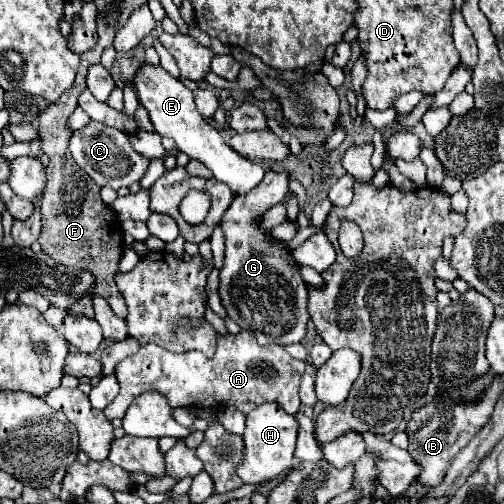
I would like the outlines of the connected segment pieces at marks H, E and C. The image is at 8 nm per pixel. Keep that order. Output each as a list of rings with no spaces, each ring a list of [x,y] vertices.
[[[261,404],[247,414],[247,428],[243,432],[243,462],[237,466],[237,474],[245,484],[267,484],[293,468],[293,452],[297,442],[299,422],[279,408],[279,404]]]
[[[143,62],[139,72],[133,76],[133,86],[137,92],[139,104],[147,110],[147,114],[155,126],[155,132],[159,136],[167,136],[167,138],[175,140],[175,144],[181,152],[203,162],[219,182],[223,182],[231,188],[233,194],[247,194],[251,188],[255,188],[263,180],[265,170],[259,164],[255,164],[253,160],[243,158],[243,156],[235,154],[231,148],[227,148],[227,142],[221,138],[219,130],[215,130],[197,112],[191,90],[185,88],[183,82],[173,78],[161,64]]]
[[[89,122],[83,130],[75,132],[69,140],[69,150],[73,154],[73,160],[99,184],[99,186],[111,186],[115,190],[119,188],[129,188],[133,182],[139,182],[147,168],[149,160],[141,154],[137,154],[129,142],[129,136],[109,128],[99,122]]]

